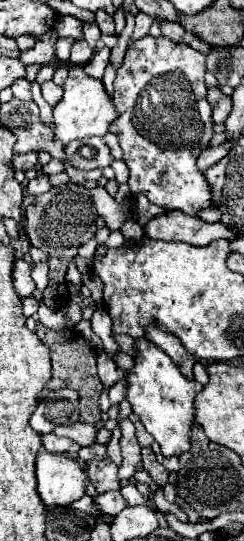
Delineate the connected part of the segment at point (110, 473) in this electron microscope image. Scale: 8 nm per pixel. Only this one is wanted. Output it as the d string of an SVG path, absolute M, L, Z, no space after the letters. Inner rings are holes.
M94 460L86 464L86 476L90 484L96 488L96 492L108 492L108 490L120 490L118 480L118 468L110 460Z

